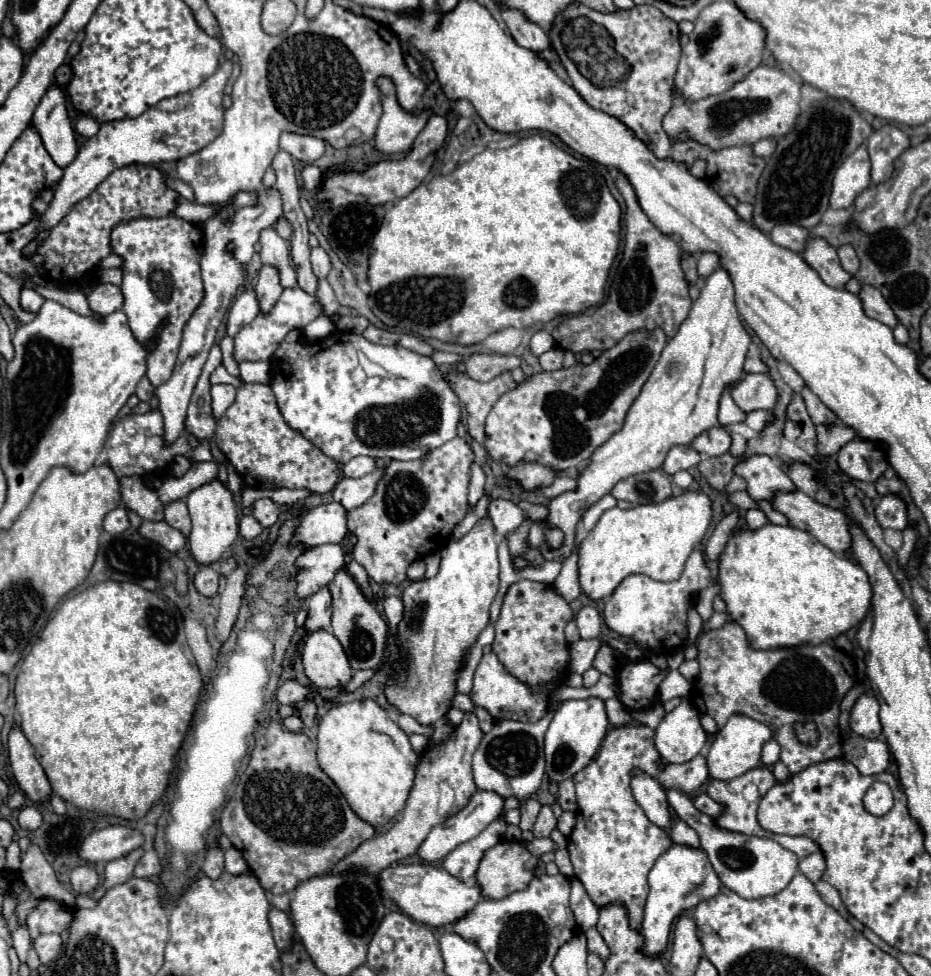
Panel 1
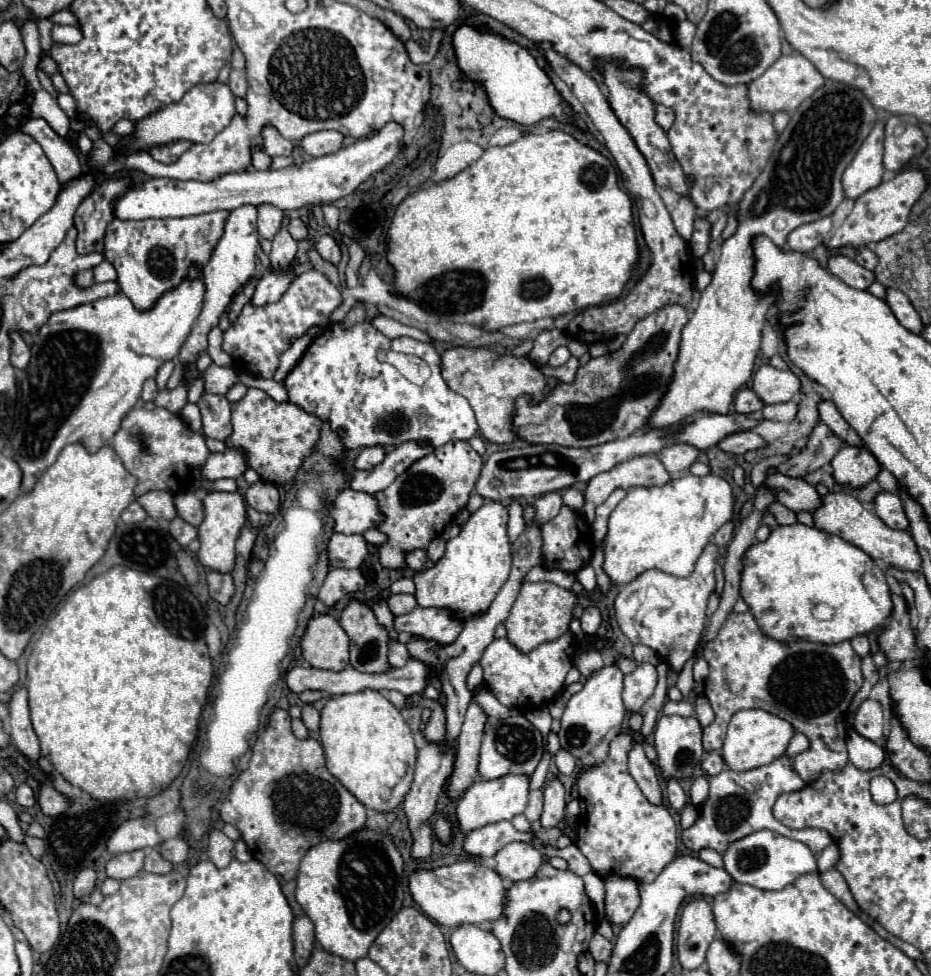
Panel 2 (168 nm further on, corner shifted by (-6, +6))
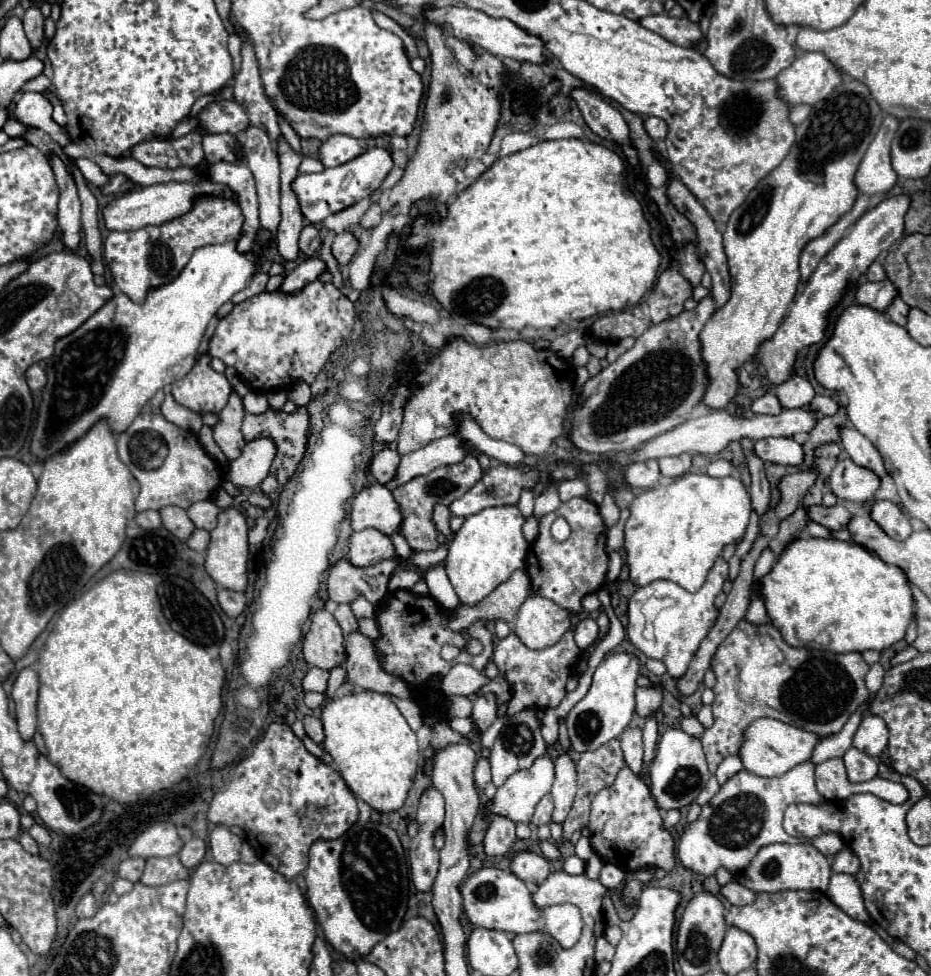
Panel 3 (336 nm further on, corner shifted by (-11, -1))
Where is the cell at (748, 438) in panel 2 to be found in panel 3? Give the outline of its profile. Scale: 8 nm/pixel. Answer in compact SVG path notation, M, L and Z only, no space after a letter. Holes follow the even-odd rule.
M767 437L759 439L753 445L753 453L769 463L781 465L801 465L803 463L803 449L795 439L787 437Z

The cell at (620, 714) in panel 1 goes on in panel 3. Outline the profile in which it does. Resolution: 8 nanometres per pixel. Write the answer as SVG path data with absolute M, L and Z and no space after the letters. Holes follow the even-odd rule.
M627 727L621 735L621 749L625 753L625 761L631 767L631 771L641 777L643 767L643 741L641 741L641 729L639 727Z

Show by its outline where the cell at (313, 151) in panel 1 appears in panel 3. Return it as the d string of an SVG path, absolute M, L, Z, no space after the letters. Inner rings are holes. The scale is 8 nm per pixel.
M333 135L321 143L319 161L325 167L337 167L355 159L359 153L363 153L359 139L353 139L349 135Z

